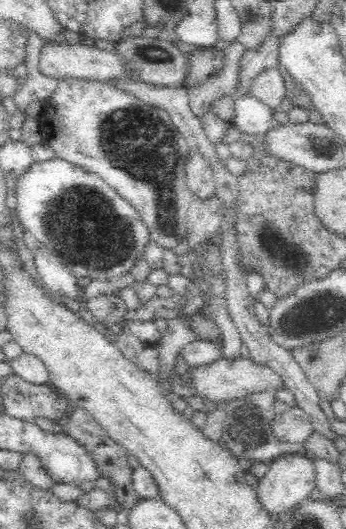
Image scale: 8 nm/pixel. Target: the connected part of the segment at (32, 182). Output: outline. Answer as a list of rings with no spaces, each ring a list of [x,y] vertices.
[[[59,157],[33,162],[32,167],[18,179],[16,203],[18,217],[24,227],[36,235],[52,250],[58,261],[75,277],[86,277],[90,281],[114,281],[128,275],[138,261],[144,259],[146,247],[150,245],[150,228],[132,200],[118,194],[101,177],[86,171],[83,167]]]

